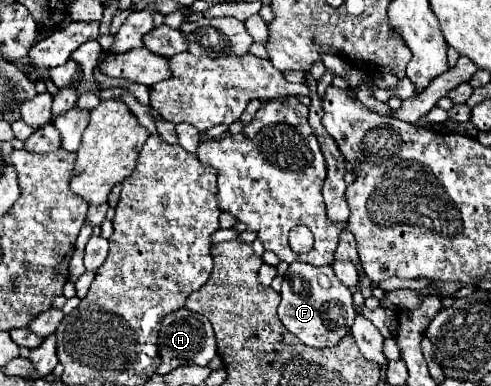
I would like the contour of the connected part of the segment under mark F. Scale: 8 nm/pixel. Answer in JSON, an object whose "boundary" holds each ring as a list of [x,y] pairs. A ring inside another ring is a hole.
{"boundary":[[[300,261],[290,263],[288,271],[284,273],[280,295],[282,301],[278,305],[278,317],[284,327],[304,345],[316,349],[334,347],[344,335],[350,333],[350,327],[356,317],[356,311],[352,307],[352,293],[346,285],[338,281],[330,265],[312,267]]]}

